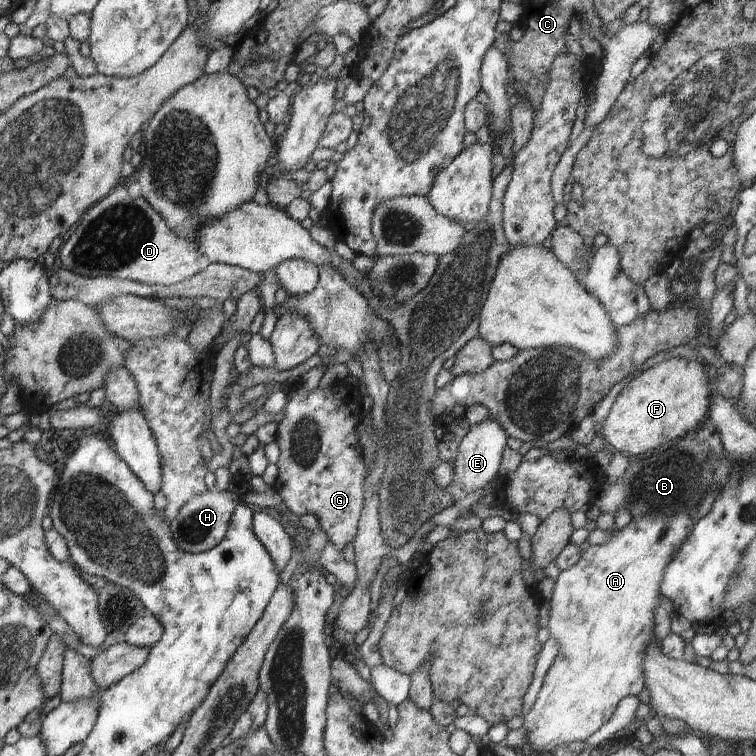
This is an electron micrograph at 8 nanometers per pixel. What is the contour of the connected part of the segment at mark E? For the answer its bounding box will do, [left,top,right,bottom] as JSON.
[452,417,508,494]

